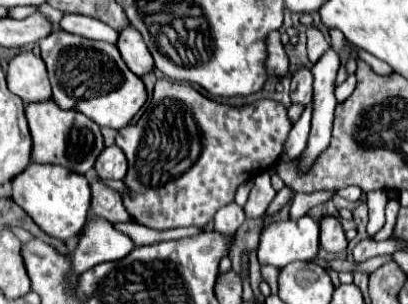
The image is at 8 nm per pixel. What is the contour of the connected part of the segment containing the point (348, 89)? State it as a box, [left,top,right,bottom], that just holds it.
[335,74,355,102]

